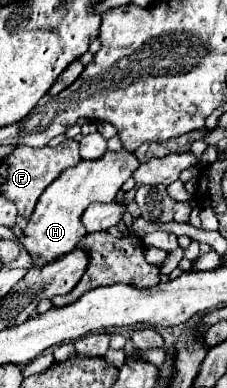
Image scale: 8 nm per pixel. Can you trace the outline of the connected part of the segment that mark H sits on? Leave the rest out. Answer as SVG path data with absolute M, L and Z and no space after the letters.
M126 149L118 153L108 151L100 161L80 161L76 167L66 169L48 189L44 189L34 207L34 213L22 229L22 237L18 237L22 247L32 257L32 267L44 267L76 249L80 239L86 235L86 229L80 221L86 207L94 201L112 201L124 181L136 171L136 167L138 159L134 157L134 153Z

